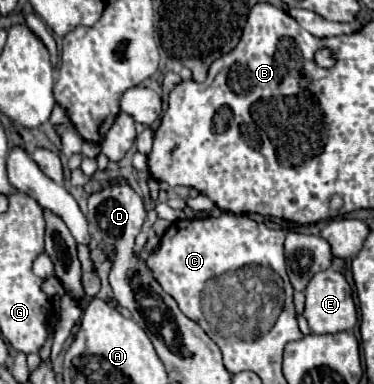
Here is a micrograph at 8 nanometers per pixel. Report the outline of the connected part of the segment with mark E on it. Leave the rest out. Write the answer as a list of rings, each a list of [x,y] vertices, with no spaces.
[[[327,269],[313,275],[313,279],[309,281],[305,289],[305,295],[307,295],[307,301],[305,301],[303,317],[307,319],[313,333],[339,333],[339,331],[349,331],[355,327],[357,323],[355,301],[353,301],[347,279],[339,271]]]

